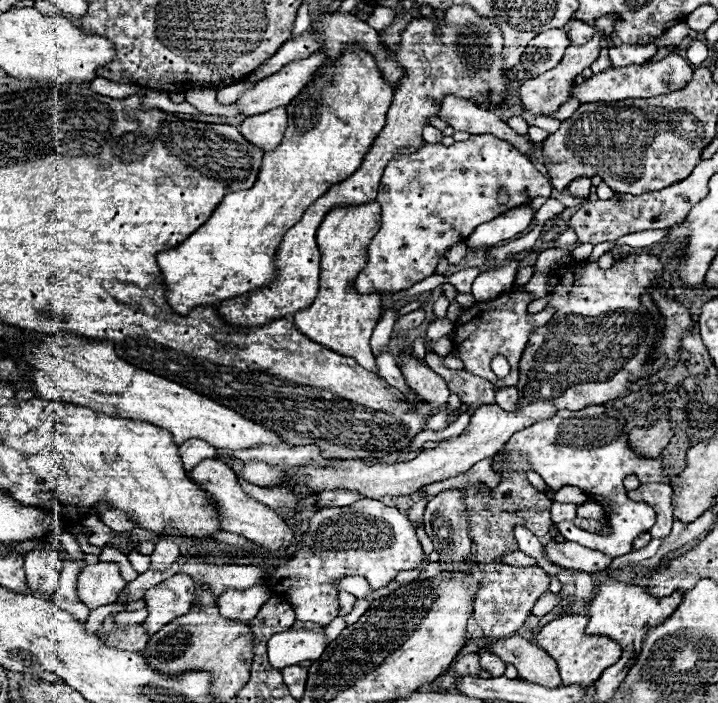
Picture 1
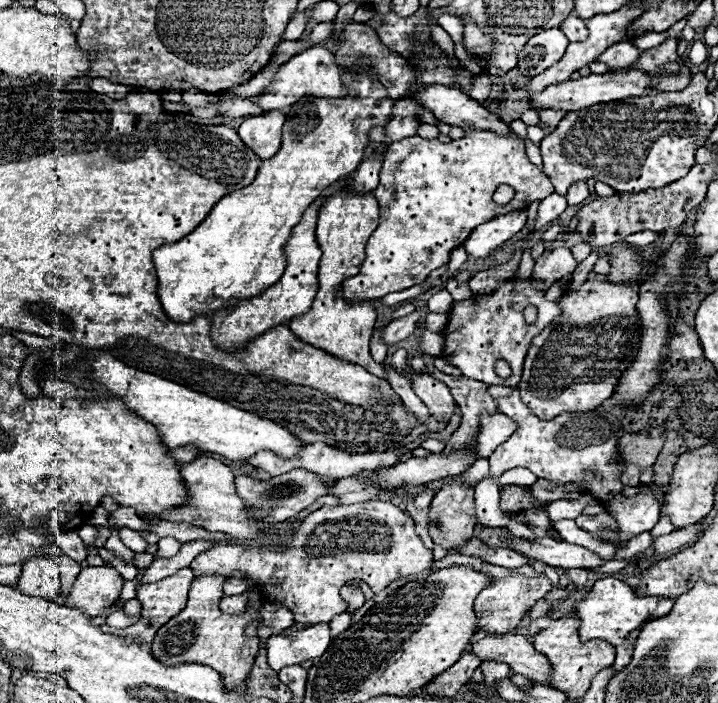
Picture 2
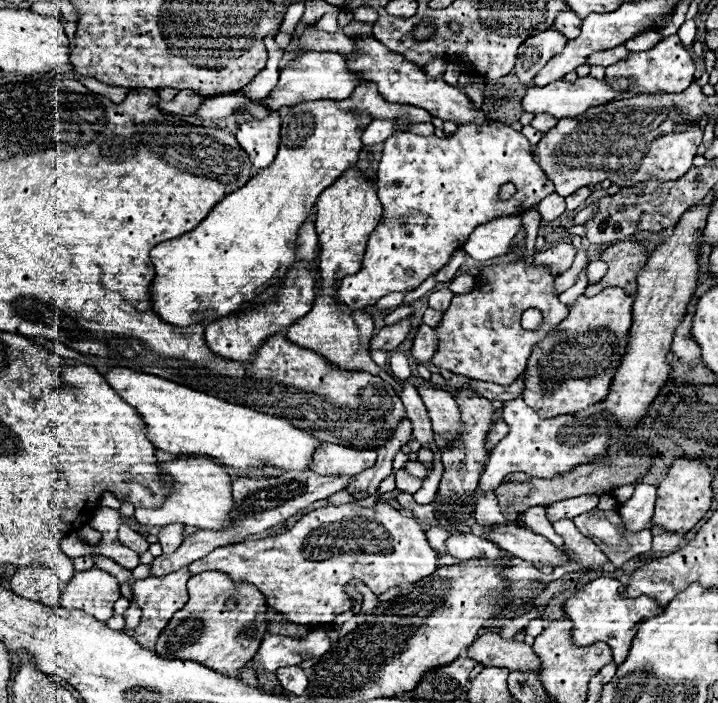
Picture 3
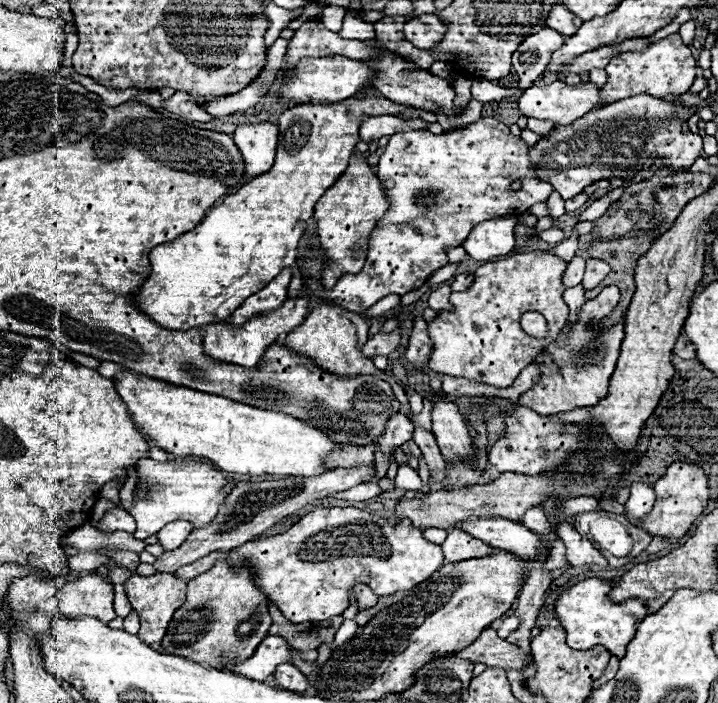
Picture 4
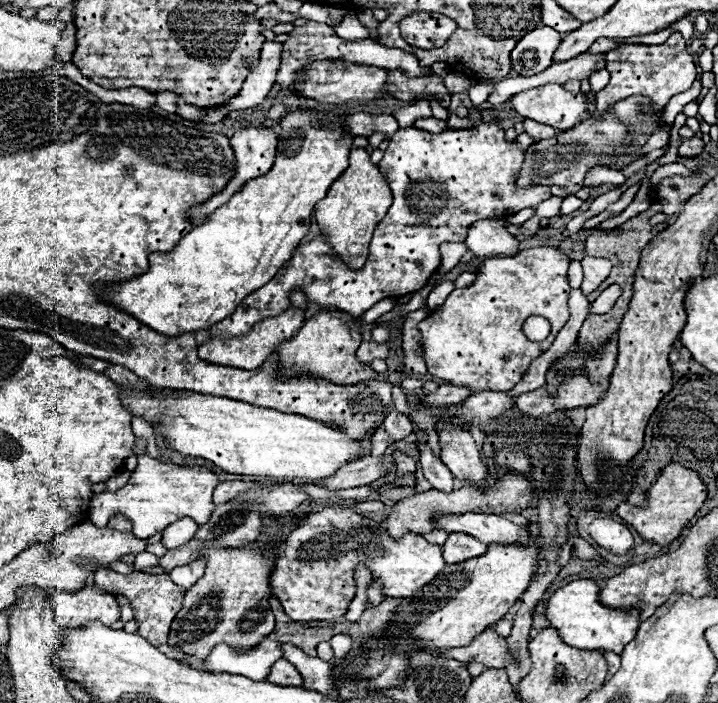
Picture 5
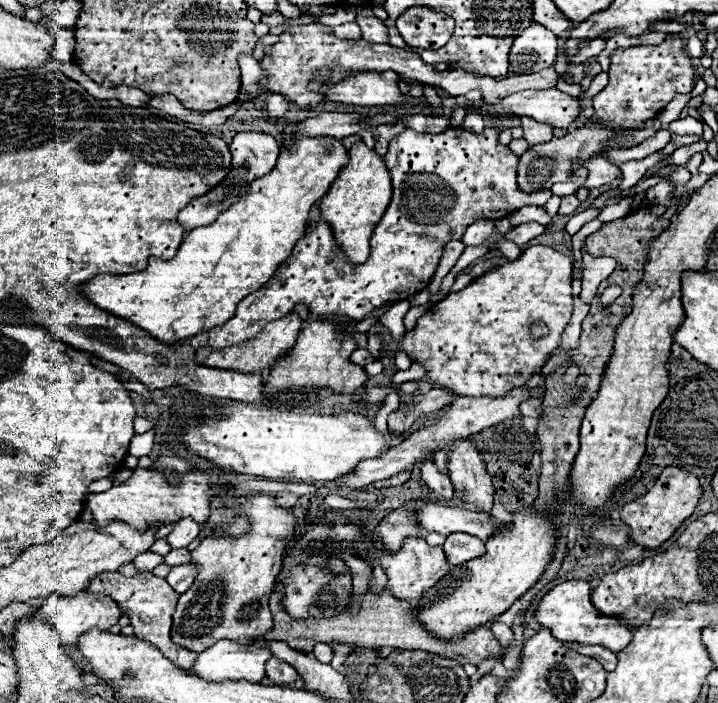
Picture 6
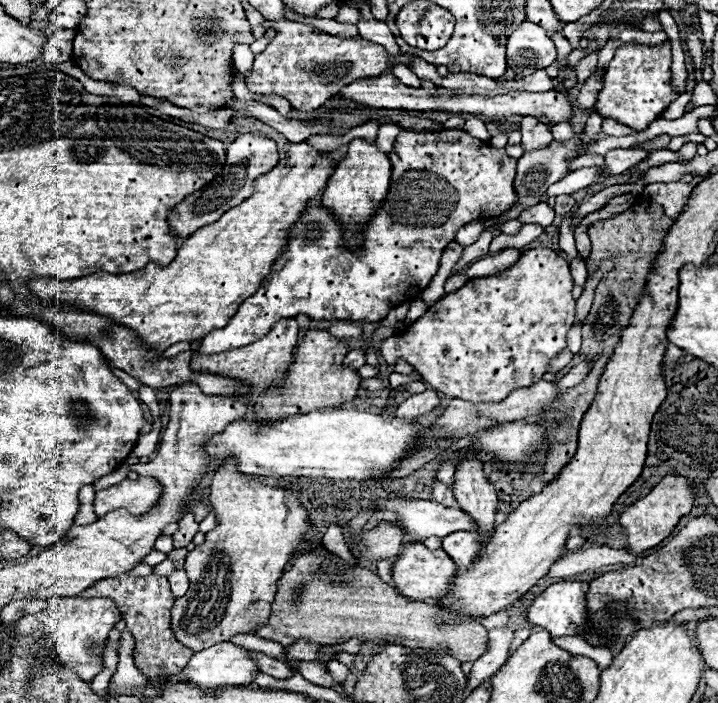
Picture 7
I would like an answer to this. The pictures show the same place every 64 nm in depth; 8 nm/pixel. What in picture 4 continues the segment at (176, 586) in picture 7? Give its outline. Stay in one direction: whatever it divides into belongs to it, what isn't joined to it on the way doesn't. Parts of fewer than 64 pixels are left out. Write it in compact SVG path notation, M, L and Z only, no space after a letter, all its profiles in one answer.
M354 506L316 508L284 534L254 540L224 554L212 552L178 568L174 576L190 582L220 558L226 558L234 566L240 564L240 560L252 562L256 584L260 584L270 602L276 602L284 616L296 624L324 622L340 616L350 606L350 594L358 582L366 582L378 596L408 592L440 570L444 560L442 548L424 540L422 532L412 528L408 520L392 524L386 518Z

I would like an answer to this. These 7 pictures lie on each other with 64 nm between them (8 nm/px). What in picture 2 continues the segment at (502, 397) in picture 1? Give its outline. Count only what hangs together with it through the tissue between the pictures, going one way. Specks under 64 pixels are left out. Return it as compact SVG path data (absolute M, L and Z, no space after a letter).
M514 392L508 398L498 398L498 404L502 406L502 408L498 406L498 410L502 414L506 414L508 418L512 418L518 424L518 428L504 444L500 444L494 450L494 454L488 458L490 474L474 486L476 514L478 514L478 520L482 526L506 528L510 522L514 522L508 516L504 516L504 512L500 510L500 486L496 484L496 480L512 468L528 468L538 478L550 480L554 484L564 484L564 482L566 484L568 482L584 484L584 488L588 488L588 494L592 494L600 502L608 504L608 512L616 518L616 524L618 524L618 542L598 540L580 529L574 520L564 519L553 523L554 529L564 538L564 541L568 544L582 546L582 548L598 554L604 562L614 558L616 546L620 542L626 542L628 538L654 528L654 524L660 518L658 502L654 498L650 498L646 502L642 498L642 492L634 498L624 498L620 494L622 484L618 482L618 476L620 476L620 468L624 468L624 466L620 464L620 456L616 456L616 442L622 436L622 424L612 412L608 412L608 410L590 410L590 412L582 412L582 414L562 412L560 416L544 422L544 420L538 420L526 408L526 404L520 400L518 392Z

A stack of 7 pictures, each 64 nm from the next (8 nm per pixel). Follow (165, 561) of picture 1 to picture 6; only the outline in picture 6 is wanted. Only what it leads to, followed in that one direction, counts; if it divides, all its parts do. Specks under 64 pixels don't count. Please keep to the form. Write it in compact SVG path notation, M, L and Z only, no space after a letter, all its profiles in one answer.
M182 518L176 522L174 530L166 536L172 548L186 548L200 532L200 524L194 522L192 518Z

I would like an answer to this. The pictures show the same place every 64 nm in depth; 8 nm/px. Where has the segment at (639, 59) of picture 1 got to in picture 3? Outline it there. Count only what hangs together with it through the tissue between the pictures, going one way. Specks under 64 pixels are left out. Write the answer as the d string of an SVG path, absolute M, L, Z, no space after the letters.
M624 44L616 46L616 48L610 48L610 50L600 50L600 52L592 52L588 58L586 58L586 64L588 66L610 66L610 64L616 64L618 60L624 60L624 56L628 56L630 52L624 48Z

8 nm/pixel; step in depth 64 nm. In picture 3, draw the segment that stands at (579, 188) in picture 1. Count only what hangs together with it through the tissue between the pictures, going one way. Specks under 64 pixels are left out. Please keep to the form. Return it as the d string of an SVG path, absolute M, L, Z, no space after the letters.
M580 188L580 192L576 192L576 196L568 196L566 198L566 210L576 210L592 192L588 188Z

